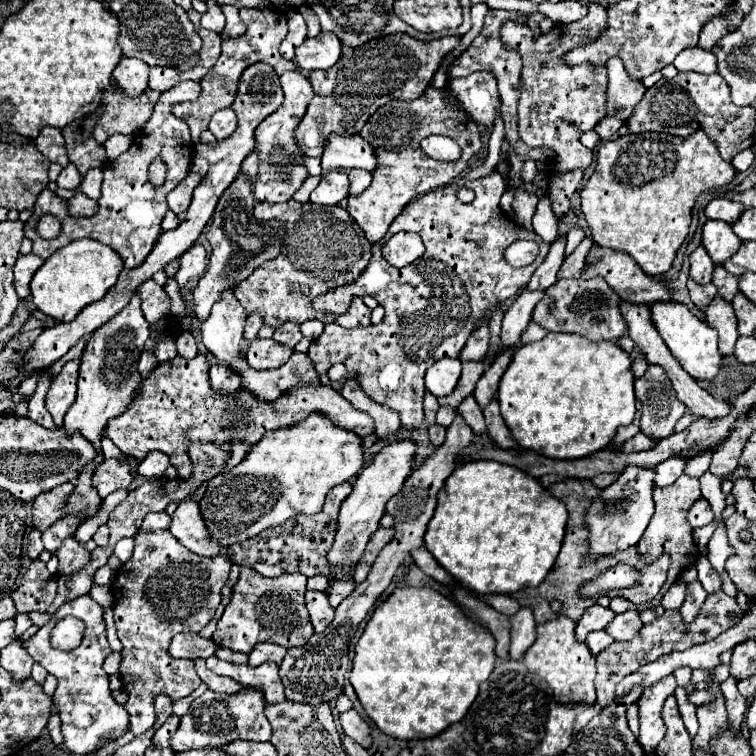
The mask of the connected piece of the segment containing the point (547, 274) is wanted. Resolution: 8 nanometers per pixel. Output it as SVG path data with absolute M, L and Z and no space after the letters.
M562 235L558 241L550 245L550 251L544 259L544 263L534 271L528 289L548 289L558 281L556 273L564 261L564 249L566 249L566 235Z

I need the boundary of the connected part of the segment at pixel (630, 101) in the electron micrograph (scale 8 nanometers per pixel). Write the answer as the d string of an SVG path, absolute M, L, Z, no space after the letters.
M612 57L606 63L608 69L608 115L626 121L634 107L640 103L646 87L642 81L632 79L620 57Z

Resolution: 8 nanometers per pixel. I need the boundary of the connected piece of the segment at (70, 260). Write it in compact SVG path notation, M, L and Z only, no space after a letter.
M76 239L74 243L52 253L44 265L34 273L30 283L30 297L38 311L56 321L72 321L86 305L102 299L110 287L116 285L124 269L118 253L94 239Z

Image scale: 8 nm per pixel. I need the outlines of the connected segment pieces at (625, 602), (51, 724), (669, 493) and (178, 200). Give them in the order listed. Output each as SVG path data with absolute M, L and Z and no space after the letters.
M616 596L610 601L610 607L614 609L614 613L622 613L622 611L628 611L628 609L636 609L636 611L642 611L646 607L654 607L654 605L636 605L624 597Z
M50 714L47 728L50 732L53 743L58 747L62 747L64 744L64 738L61 732L61 720L58 715L59 714Z
M680 475L672 485L668 487L654 487L654 501L656 501L656 511L642 535L642 539L638 541L638 549L640 555L646 561L654 561L660 553L670 553L672 557L672 565L668 571L668 579L666 585L662 587L662 593L668 591L668 587L682 575L684 569L688 569L688 565L696 563L698 557L698 549L696 543L692 539L692 529L686 521L686 511L688 507L700 497L700 487L698 487L698 479L696 477L688 477L688 475Z
M188 173L184 181L180 181L180 185L176 185L176 189L172 189L168 193L168 207L176 213L176 215L182 215L186 213L190 201L192 201L192 191L194 187L200 183L200 175L196 173Z

